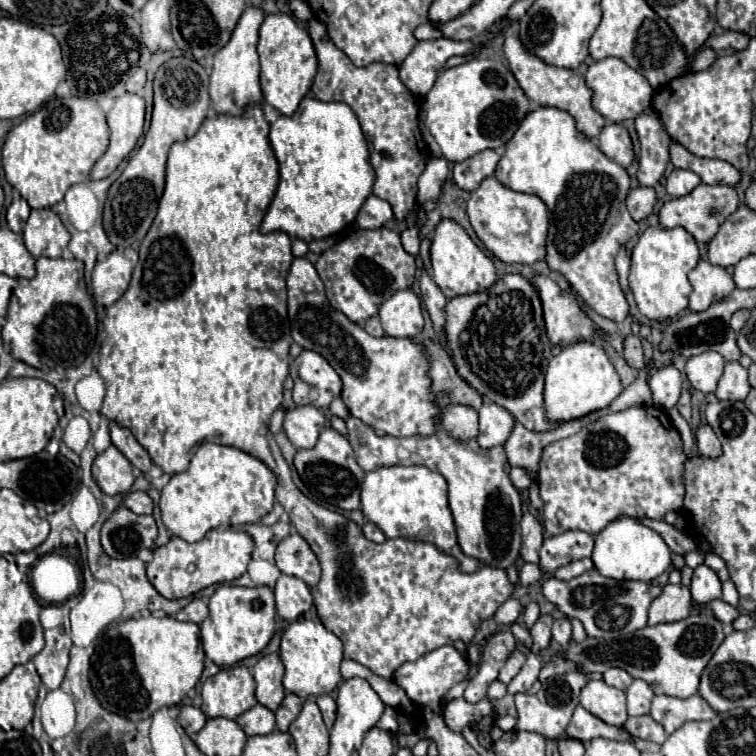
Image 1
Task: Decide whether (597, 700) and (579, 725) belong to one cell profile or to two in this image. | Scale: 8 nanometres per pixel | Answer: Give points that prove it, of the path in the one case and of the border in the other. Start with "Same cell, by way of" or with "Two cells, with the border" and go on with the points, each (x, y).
Two cells, with the border (580, 706), (584, 707), (596, 718), (606, 722), (606, 724), (623, 726)

